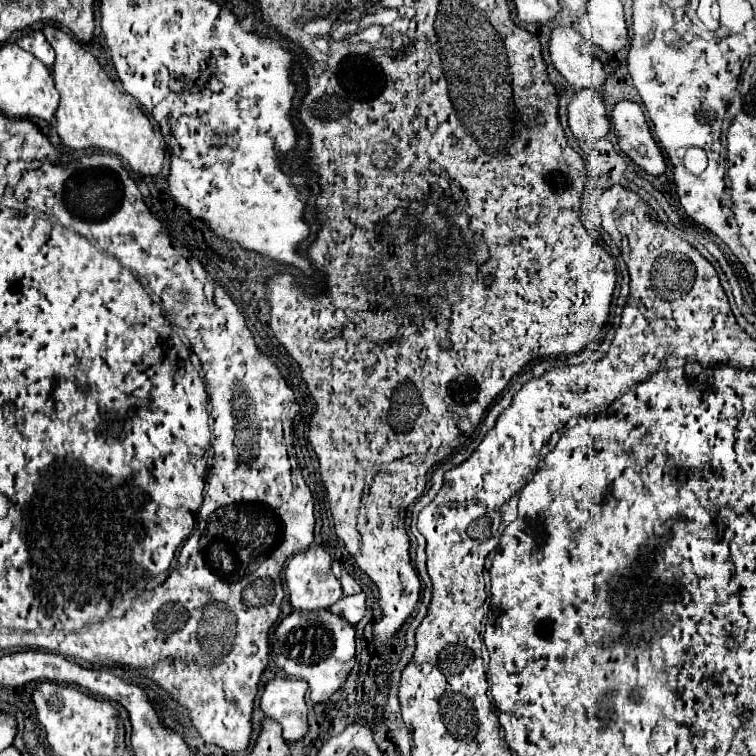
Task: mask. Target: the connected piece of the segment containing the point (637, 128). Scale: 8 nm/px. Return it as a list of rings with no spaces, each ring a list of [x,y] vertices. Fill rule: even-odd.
[[[619,100],[611,112],[611,124],[619,138],[621,150],[633,158],[647,174],[659,176],[665,172],[665,160],[647,128],[645,114],[639,104],[631,100]]]

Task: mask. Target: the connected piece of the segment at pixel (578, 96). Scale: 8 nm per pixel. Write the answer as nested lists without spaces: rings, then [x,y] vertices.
[[[577,90],[569,100],[569,128],[577,140],[597,140],[609,134],[609,118],[597,90]]]

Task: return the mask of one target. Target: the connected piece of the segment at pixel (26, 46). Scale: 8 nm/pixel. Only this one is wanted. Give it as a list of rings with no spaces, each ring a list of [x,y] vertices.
[[[31,32],[31,34],[23,36],[23,38],[19,38],[17,44],[19,44],[23,50],[31,52],[35,58],[39,58],[39,60],[49,68],[49,70],[53,68],[55,52],[53,52],[53,48],[49,46],[49,42],[45,40],[43,32]]]

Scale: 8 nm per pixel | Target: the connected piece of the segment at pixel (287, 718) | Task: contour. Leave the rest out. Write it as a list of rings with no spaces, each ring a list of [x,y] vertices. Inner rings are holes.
[[[273,678],[261,694],[261,710],[283,728],[287,742],[297,742],[307,734],[307,684],[301,680]]]

